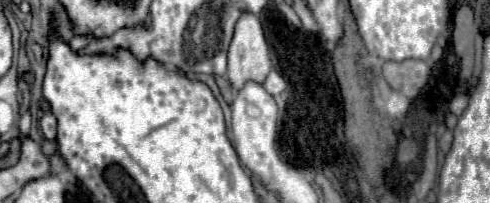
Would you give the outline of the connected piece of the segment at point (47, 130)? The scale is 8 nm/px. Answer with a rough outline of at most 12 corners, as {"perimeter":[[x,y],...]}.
{"perimeter":[[51,112],[43,114],[41,130],[47,140],[57,136],[57,118]]}

